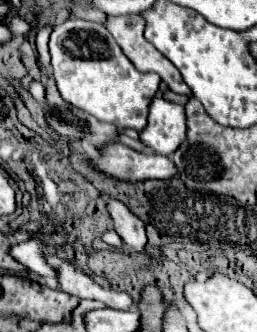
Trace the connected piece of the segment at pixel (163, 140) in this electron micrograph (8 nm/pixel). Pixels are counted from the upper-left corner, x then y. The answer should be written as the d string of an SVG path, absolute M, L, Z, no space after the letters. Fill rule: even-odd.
M156 96L150 104L148 126L140 132L140 140L156 154L170 156L186 140L184 106Z

